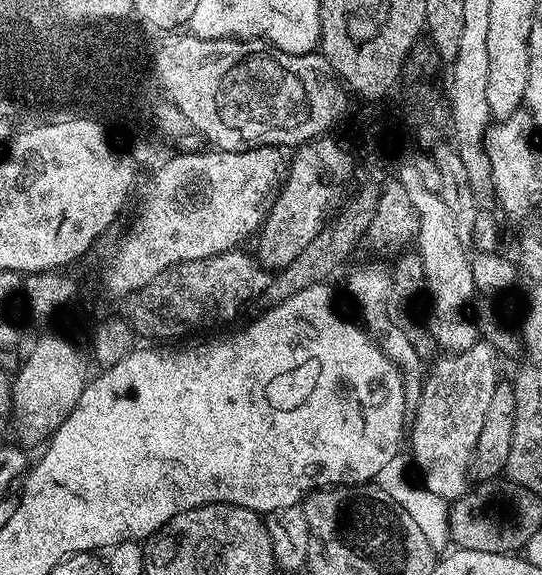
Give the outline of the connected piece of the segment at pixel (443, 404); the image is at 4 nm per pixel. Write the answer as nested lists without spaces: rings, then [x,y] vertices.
[[[479,339],[463,352],[448,352],[440,357],[430,366],[431,373],[428,372],[422,382],[420,399],[414,408],[416,411],[411,429],[411,451],[421,473],[420,482],[425,489],[446,501],[454,501],[463,496],[471,485],[472,453],[499,380],[495,363],[497,352],[492,345]]]

